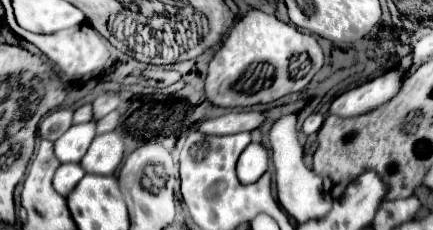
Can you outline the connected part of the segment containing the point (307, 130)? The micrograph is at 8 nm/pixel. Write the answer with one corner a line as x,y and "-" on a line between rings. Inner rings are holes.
314,112
314,114
308,116
306,122
302,124
302,132
304,132
304,134
314,134
314,132
320,130
322,122
324,122
324,116
322,116
320,112

